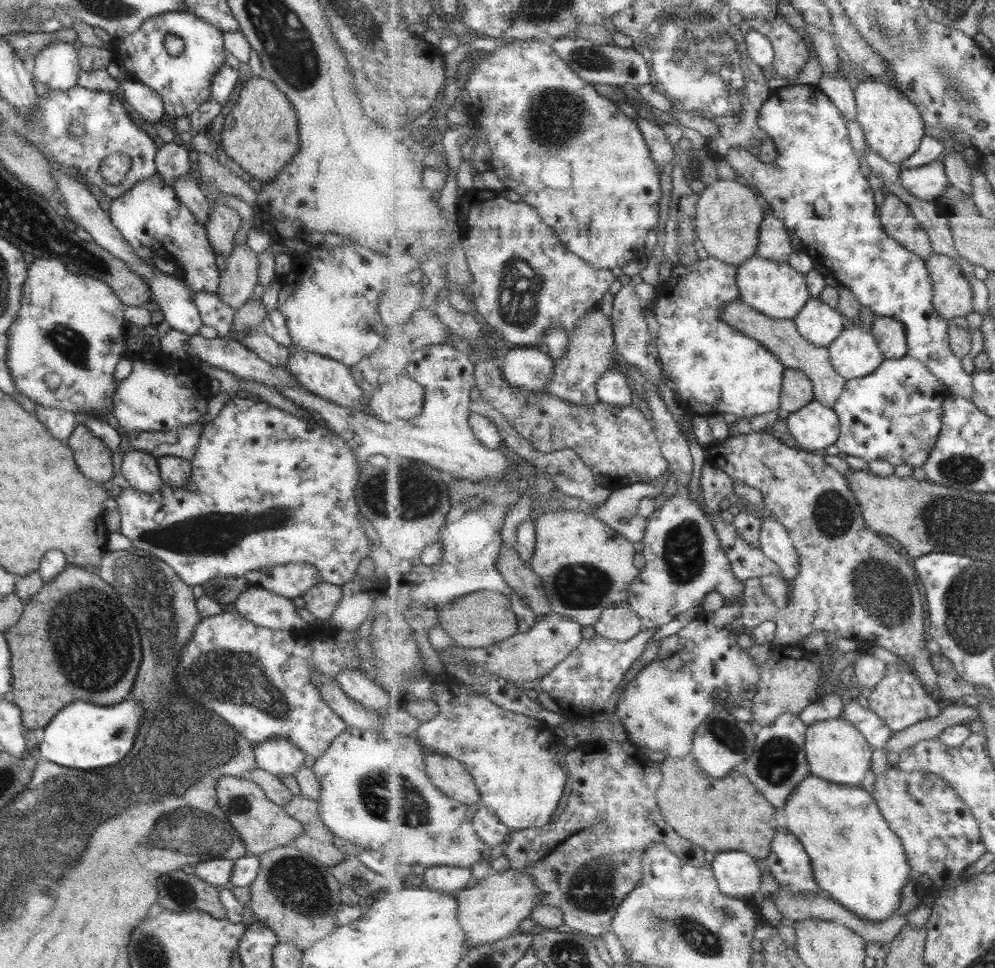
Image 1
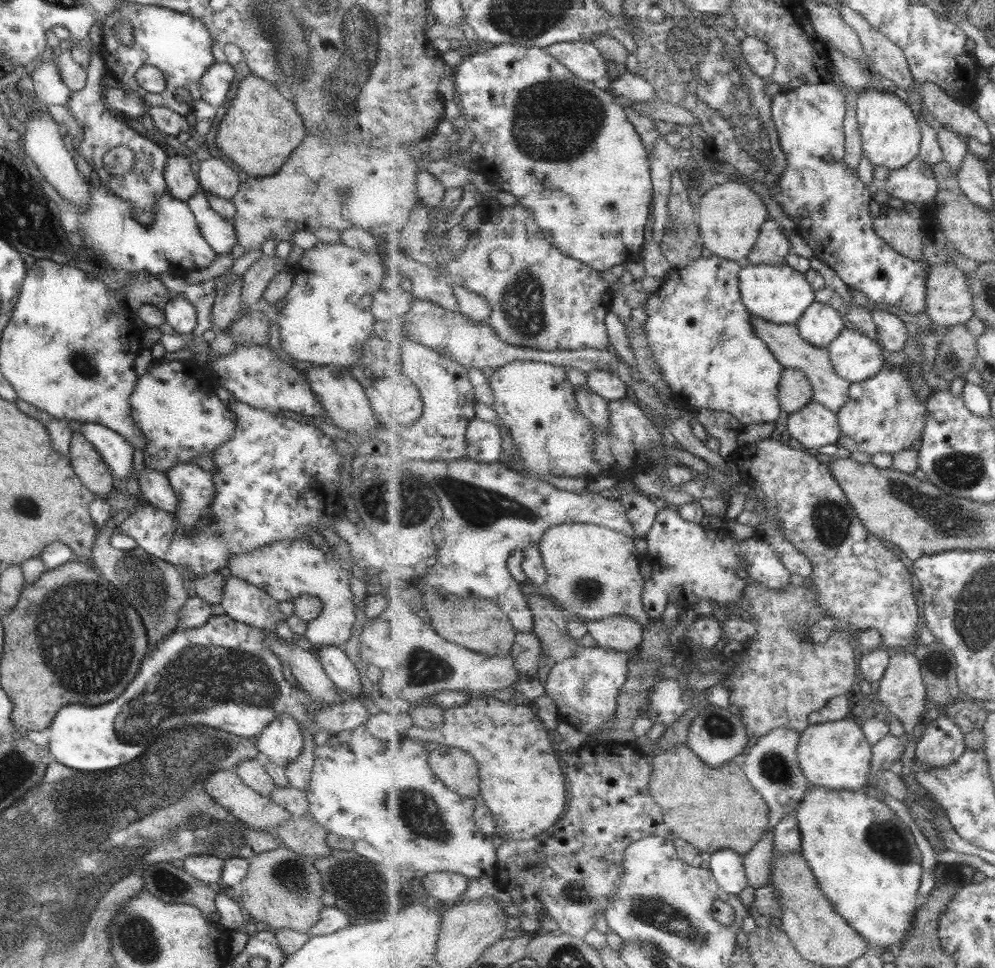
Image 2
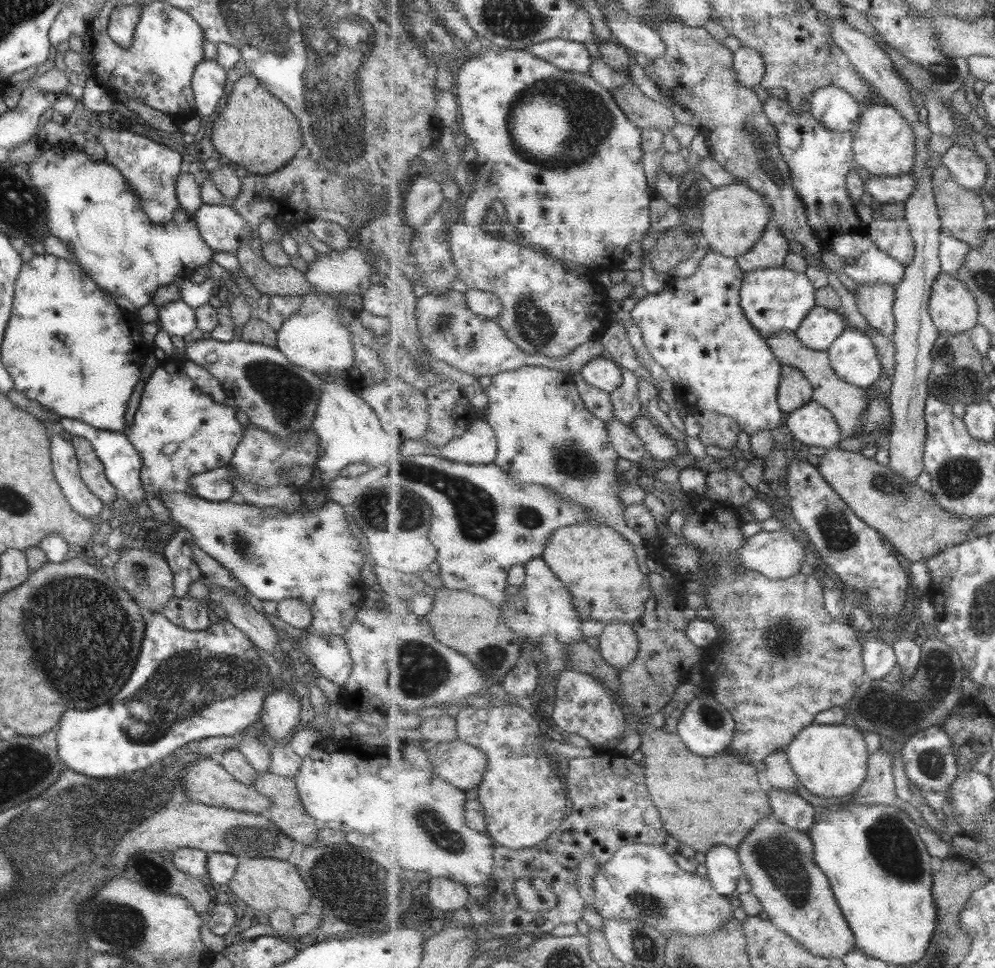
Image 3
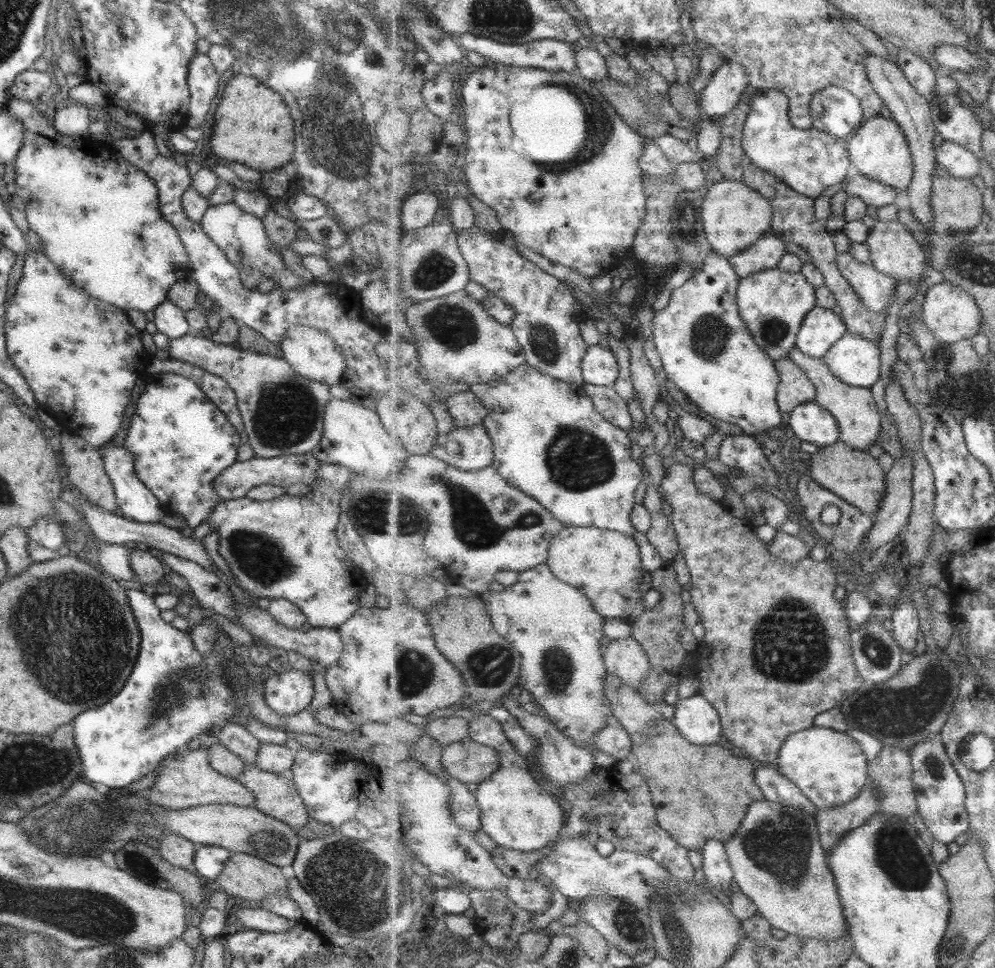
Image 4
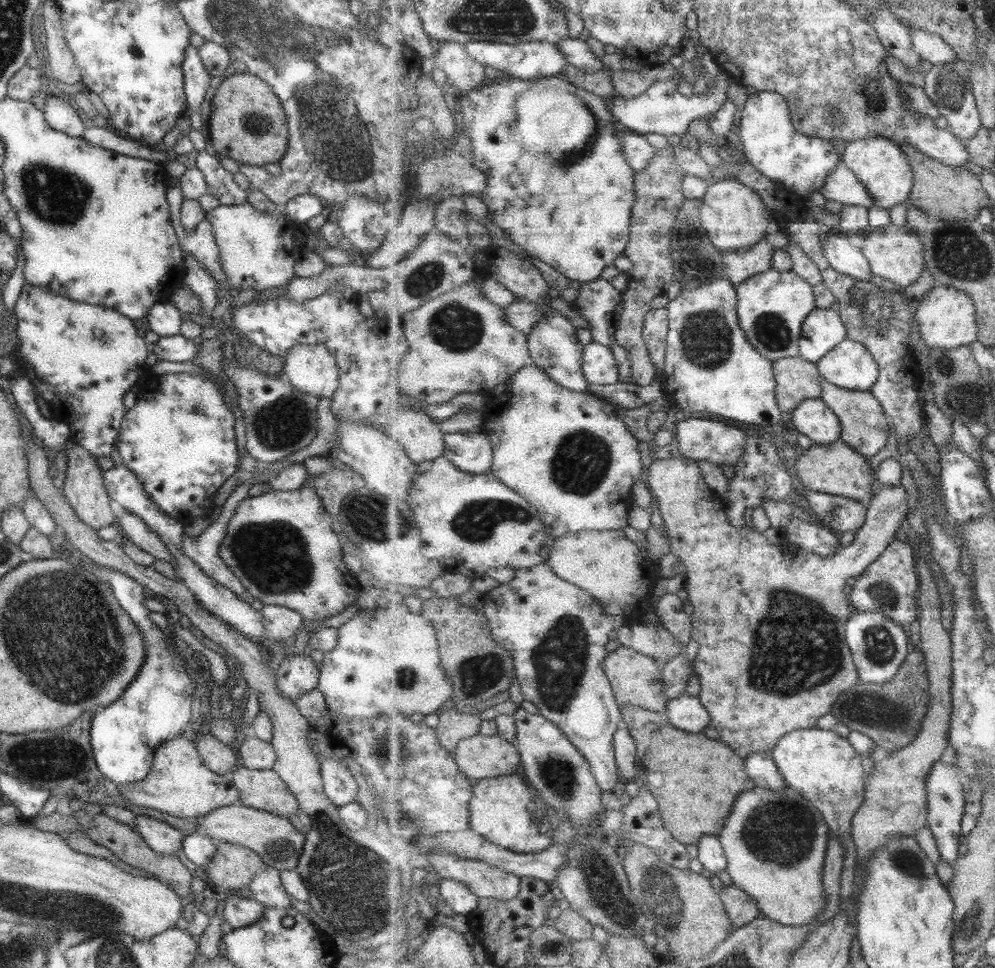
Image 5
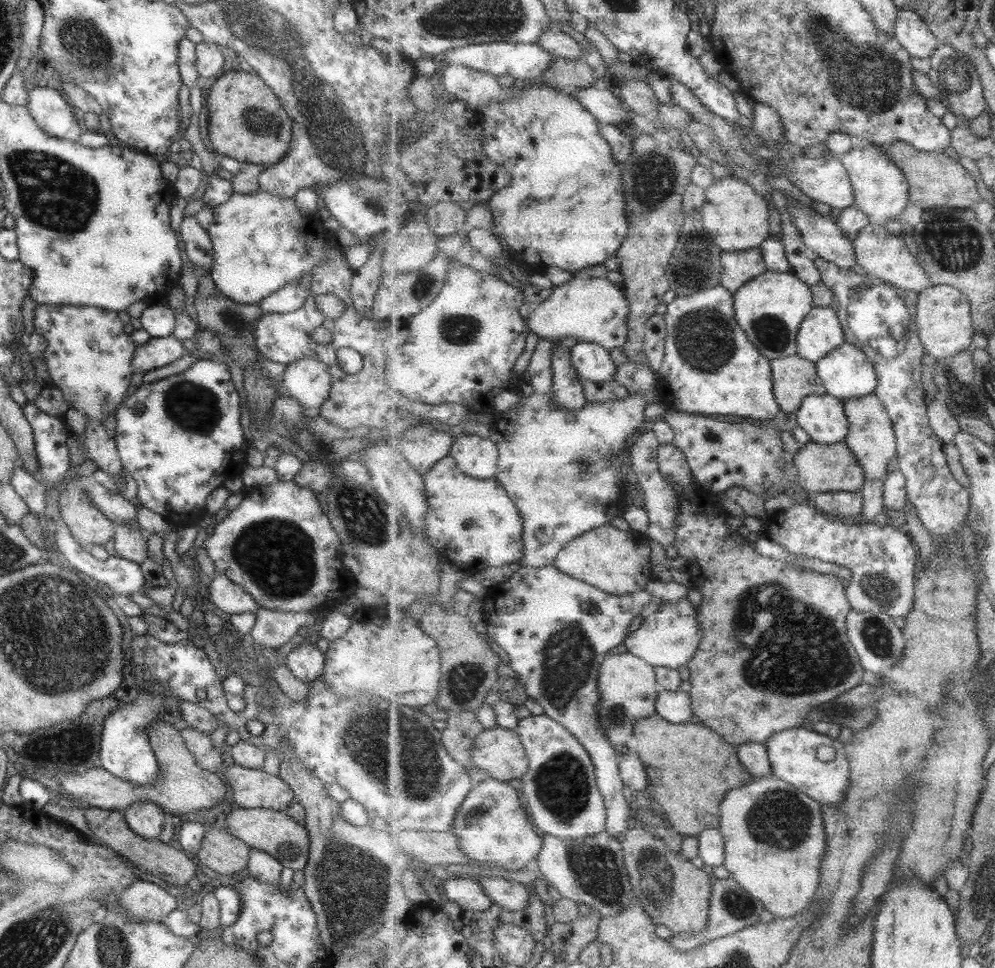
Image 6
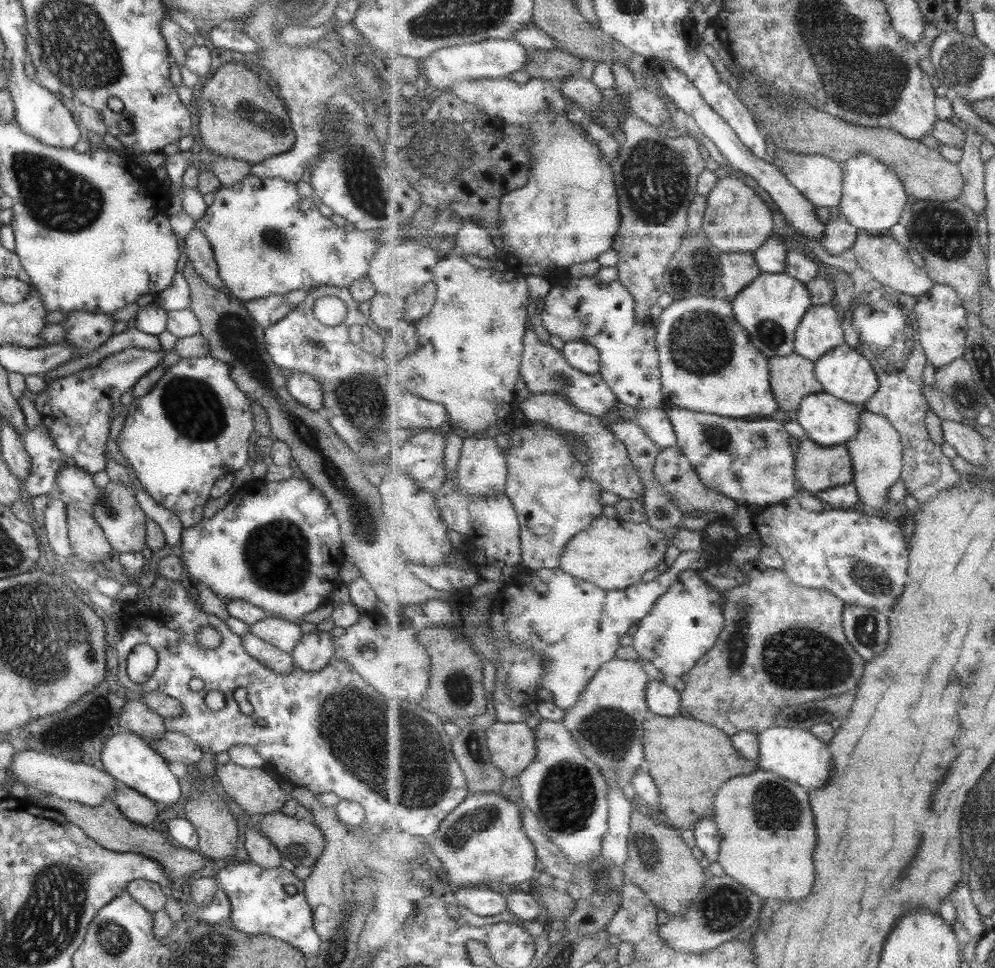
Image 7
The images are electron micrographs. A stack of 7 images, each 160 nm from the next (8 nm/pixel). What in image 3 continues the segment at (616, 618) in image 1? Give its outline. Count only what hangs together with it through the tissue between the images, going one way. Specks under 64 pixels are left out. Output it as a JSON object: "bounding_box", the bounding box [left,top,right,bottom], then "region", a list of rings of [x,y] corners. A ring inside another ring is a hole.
{"bounding_box":[599,621,640,671],"region":[[[618,621],[609,623],[601,636],[599,652],[607,663],[619,671],[630,667],[640,652],[640,642],[634,626]]]}

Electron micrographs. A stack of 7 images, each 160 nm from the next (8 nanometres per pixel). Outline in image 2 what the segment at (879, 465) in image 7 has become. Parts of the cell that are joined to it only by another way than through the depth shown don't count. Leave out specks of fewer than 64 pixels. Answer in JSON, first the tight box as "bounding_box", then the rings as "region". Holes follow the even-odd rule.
{"bounding_box":[753,316,852,414],"region":[[[753,316],[753,322],[754,331],[766,341],[775,358],[785,368],[796,368],[806,373],[814,388],[813,400],[819,401],[838,414],[850,399],[852,382],[837,374],[834,364],[830,359],[829,350],[810,344],[808,340],[805,340],[800,335],[798,325],[773,324],[773,322],[763,320],[763,318],[759,319],[757,316]]]}

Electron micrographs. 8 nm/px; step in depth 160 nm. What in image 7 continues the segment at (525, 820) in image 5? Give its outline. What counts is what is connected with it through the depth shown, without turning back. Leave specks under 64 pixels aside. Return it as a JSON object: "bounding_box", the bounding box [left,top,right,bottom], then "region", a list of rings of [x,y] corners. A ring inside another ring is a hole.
{"bounding_box":[430,792,539,887],"region":[[[500,792],[471,793],[451,814],[441,823],[440,829],[430,838],[432,850],[439,858],[442,869],[439,875],[444,883],[459,887],[487,887],[493,882],[505,884],[518,884],[525,887],[530,880],[535,880],[539,873],[537,871],[536,846],[532,843],[523,828],[522,812],[517,808],[517,802],[510,802],[503,798]]]}

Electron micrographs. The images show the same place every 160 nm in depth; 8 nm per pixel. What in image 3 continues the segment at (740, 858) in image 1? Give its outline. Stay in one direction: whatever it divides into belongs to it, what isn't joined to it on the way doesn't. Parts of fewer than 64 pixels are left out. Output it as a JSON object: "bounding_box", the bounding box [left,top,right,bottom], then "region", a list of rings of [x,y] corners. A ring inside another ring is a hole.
{"bounding_box":[705,844,745,897],"region":[[[718,844],[708,850],[705,866],[713,888],[722,895],[731,897],[737,890],[737,882],[745,876],[739,853],[730,846]]]}

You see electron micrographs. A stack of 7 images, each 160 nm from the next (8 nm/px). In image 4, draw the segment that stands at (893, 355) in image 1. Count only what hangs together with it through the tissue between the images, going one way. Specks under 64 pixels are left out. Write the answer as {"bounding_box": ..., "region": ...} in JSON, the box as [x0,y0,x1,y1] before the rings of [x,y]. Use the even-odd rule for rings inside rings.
{"bounding_box":[838,252,898,313],"region":[[[843,252],[838,256],[838,267],[860,296],[863,305],[875,313],[889,309],[898,282],[895,277],[877,270],[873,264],[859,262],[855,255]]]}

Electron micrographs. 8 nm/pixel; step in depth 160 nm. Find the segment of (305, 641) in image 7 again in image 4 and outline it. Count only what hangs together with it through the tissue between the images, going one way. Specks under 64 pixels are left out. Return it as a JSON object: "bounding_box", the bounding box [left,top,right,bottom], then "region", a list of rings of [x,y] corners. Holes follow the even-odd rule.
{"bounding_box":[262,670,314,717],"region":[[[287,670],[264,681],[262,696],[271,710],[283,717],[295,715],[309,706],[314,693],[310,672]]]}

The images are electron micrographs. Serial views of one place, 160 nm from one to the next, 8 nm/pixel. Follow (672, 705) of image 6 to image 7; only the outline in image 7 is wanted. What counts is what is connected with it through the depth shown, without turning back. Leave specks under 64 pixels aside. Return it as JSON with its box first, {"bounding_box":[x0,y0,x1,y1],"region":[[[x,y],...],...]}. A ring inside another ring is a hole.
{"bounding_box":[647,680,682,717],"region":[[[653,680],[647,685],[647,702],[655,715],[677,717],[682,707],[682,694],[670,681]]]}

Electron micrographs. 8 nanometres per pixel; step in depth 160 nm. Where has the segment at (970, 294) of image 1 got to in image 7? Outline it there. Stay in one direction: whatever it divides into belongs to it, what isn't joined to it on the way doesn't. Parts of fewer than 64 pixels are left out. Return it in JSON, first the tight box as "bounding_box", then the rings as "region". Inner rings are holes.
{"bounding_box":[913,283,970,369],"region":[[[936,283],[929,292],[917,298],[917,302],[913,313],[918,322],[918,339],[928,362],[938,369],[963,358],[966,353],[966,336],[970,329],[967,324],[968,311],[958,292],[950,286]]]}

